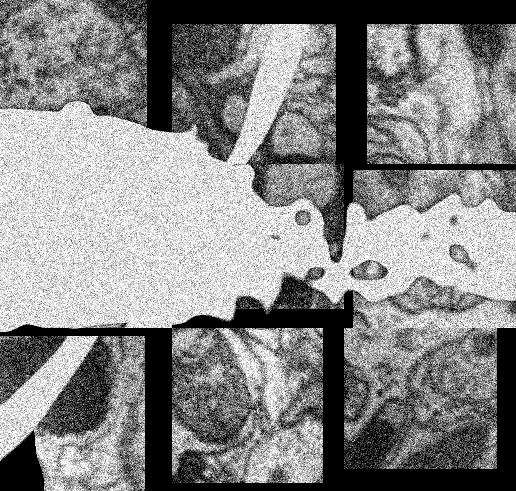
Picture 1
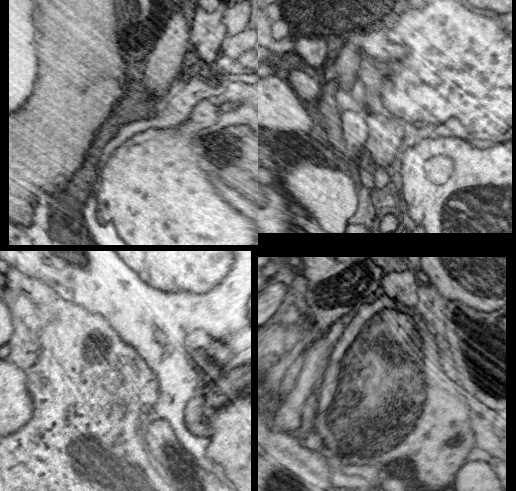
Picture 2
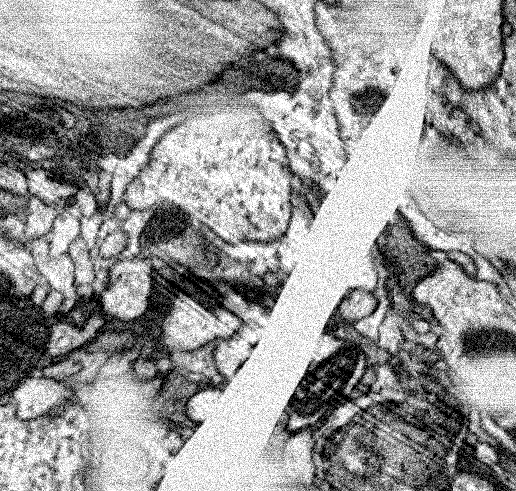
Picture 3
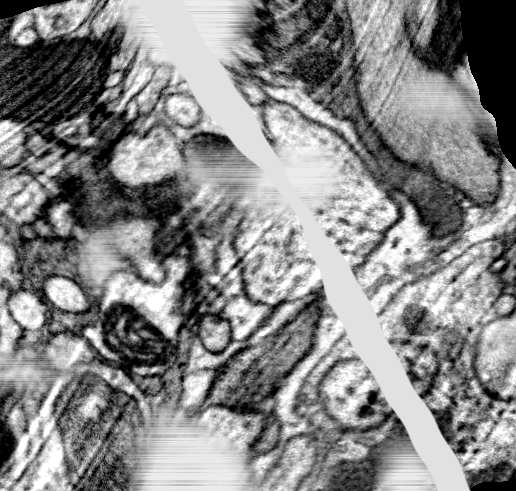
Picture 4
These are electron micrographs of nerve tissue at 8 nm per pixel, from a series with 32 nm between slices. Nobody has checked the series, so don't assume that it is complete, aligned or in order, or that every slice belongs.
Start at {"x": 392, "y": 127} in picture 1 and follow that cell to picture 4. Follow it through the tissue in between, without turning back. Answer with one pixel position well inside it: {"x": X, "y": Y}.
{"x": 324, "y": 209}

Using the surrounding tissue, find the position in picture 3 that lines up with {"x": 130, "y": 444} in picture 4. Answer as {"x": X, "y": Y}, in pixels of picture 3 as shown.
{"x": 408, "y": 426}

